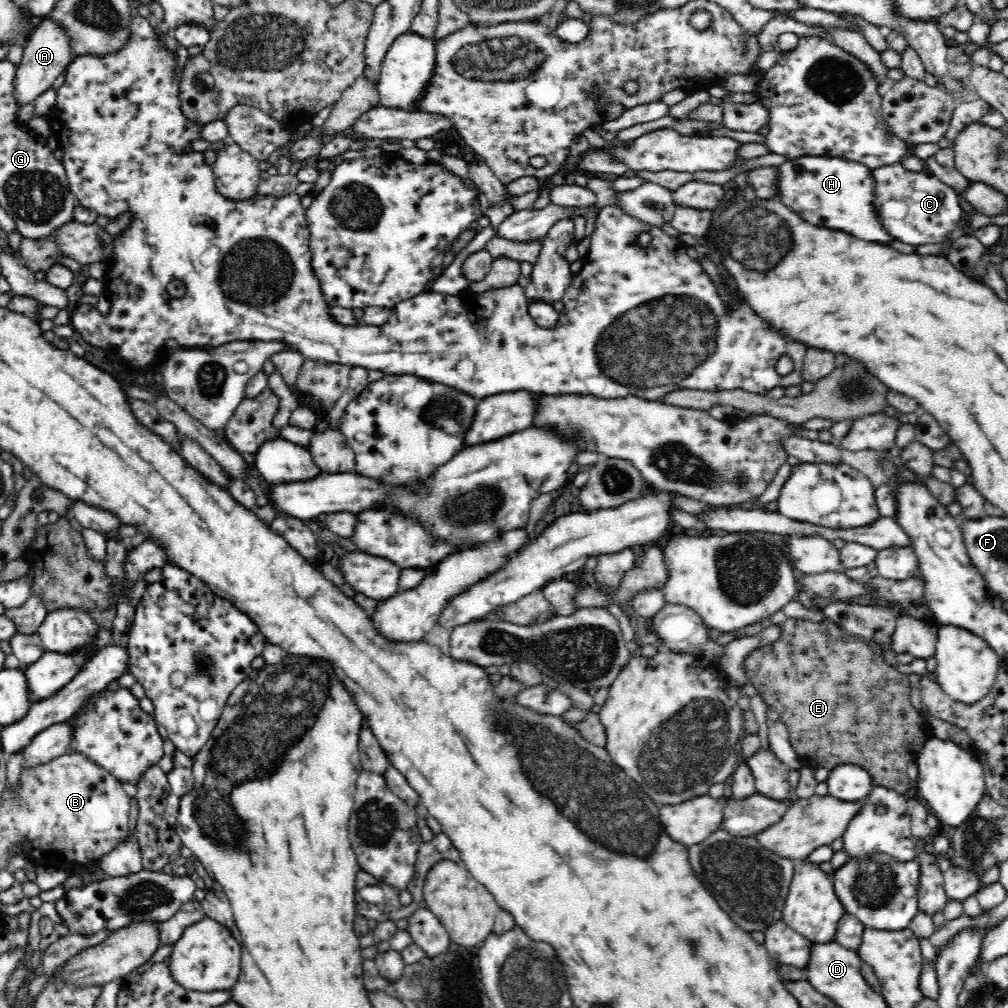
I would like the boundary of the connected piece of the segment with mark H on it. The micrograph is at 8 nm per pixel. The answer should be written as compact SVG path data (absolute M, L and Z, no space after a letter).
M804 156L787 160L776 168L776 199L817 227L849 232L868 242L886 245L891 236L886 233L874 207L874 177L864 164L826 158Z

